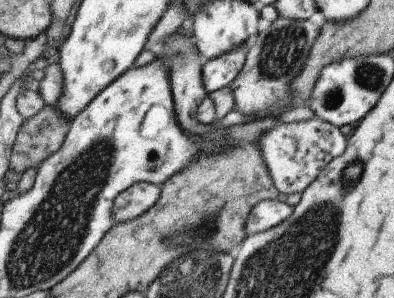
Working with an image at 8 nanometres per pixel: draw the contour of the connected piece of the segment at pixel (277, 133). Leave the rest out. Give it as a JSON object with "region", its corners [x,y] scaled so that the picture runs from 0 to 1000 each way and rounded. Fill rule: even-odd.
{"region":[[[805,393],[782,406],[713,413],[660,460],[660,513],[695,628],[713,651],[769,644],[843,530],[860,523],[878,493],[878,463],[863,430]]]}

